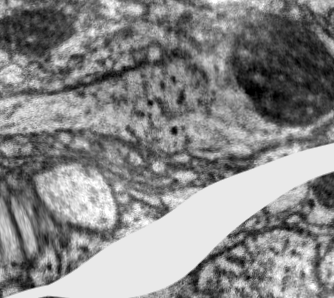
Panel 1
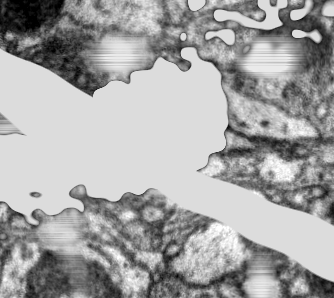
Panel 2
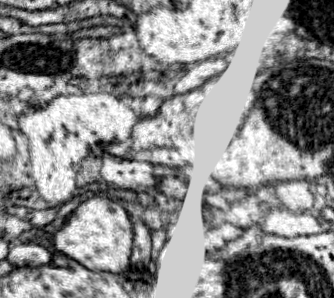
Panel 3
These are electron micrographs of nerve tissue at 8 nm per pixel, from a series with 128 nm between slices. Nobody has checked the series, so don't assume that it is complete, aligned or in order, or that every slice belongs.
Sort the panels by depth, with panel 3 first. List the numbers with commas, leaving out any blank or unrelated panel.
3, 2, 1

